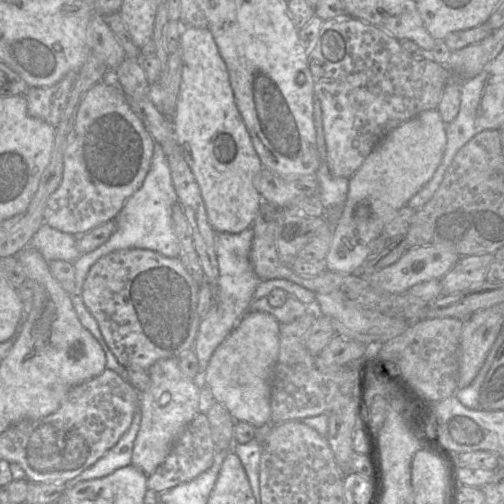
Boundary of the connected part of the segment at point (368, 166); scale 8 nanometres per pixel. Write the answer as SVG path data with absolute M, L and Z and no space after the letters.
M437 109L420 112L384 136L349 179L348 197L343 213L333 228L329 251L324 260L327 270L344 274L357 273L370 256L370 243L382 236L384 225L426 184L440 165L445 151L446 124Z

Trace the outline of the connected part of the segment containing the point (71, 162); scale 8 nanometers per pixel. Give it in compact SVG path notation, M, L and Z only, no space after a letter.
M102 81L93 86L77 111L75 125L64 151L62 180L46 202L44 222L79 240L84 233L116 219L127 199L141 187L150 168L154 146L155 141L129 106L126 95L116 82Z

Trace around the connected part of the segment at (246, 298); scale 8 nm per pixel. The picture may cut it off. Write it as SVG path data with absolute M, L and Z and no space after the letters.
M252 227L239 234L214 233L214 247L218 262L218 282L212 296L212 304L207 315L201 320L193 346L196 353L199 372L193 380L201 389L205 386L204 371L215 349L223 342L227 335L238 325L247 312L264 312L273 316L279 324L286 324L307 313L307 306L294 297L287 295L281 307L271 307L267 298L254 299L254 291L260 282L249 261L249 254L253 239Z

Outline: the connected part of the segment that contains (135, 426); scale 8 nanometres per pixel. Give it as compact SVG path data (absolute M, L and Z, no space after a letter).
M139 404L130 427L121 436L119 441L91 467L84 470L80 475L72 479L70 482L63 484L66 484L67 487L70 487L82 481L105 477L119 468L130 466L133 445L140 428L140 423L141 412Z

